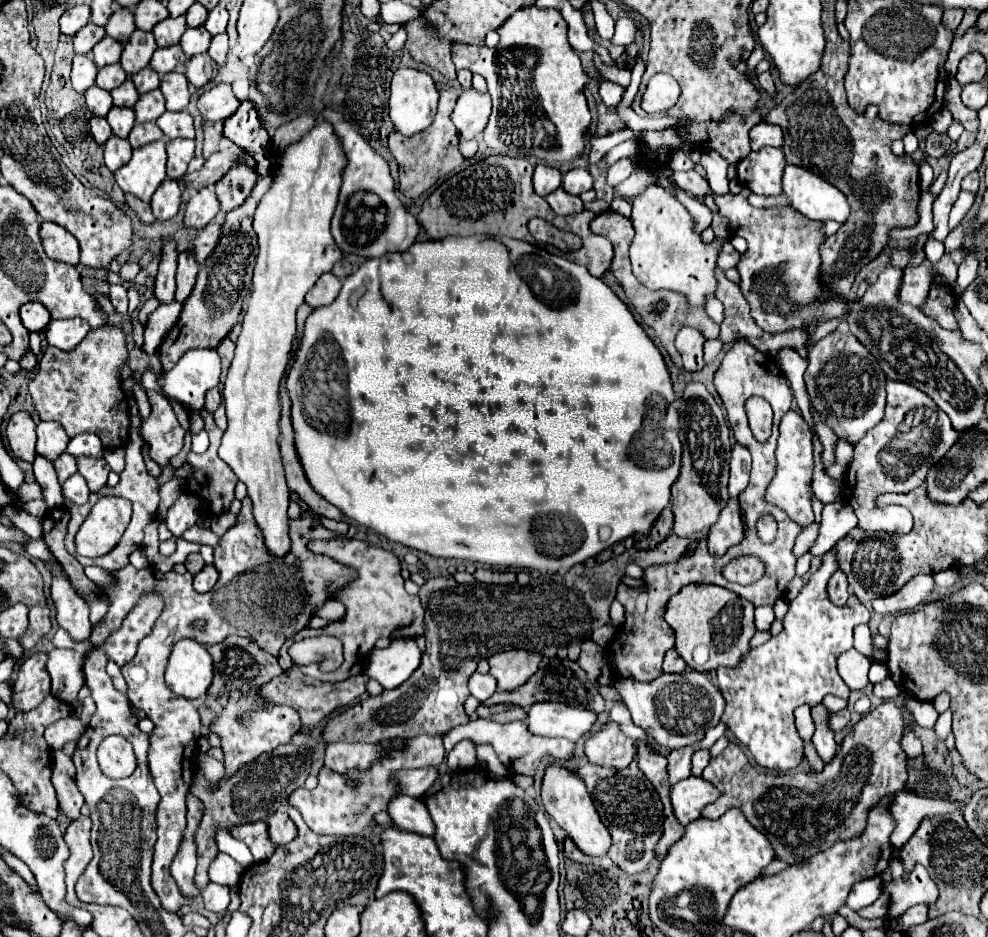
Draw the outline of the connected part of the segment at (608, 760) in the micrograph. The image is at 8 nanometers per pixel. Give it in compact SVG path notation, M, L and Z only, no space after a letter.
M606 722L594 730L584 744L586 758L604 768L626 768L636 756L634 742L622 734L616 722Z

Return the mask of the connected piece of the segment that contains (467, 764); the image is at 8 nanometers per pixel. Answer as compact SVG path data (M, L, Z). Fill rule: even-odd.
M460 740L448 754L448 766L452 770L472 768L476 764L476 744L472 740Z

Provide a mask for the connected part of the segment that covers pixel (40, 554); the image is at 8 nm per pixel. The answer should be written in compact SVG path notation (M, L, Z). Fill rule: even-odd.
M32 540L32 542L26 546L26 552L28 552L30 556L38 558L38 560L50 560L50 558L52 558L52 554L50 554L50 550L46 548L44 540Z

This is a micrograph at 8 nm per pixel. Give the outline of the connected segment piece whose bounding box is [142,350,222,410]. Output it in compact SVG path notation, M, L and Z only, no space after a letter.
M190 350L188 354L184 354L180 358L180 362L168 370L168 372L160 372L156 374L150 366L144 370L142 374L142 384L146 390L154 390L154 392L160 392L162 396L170 398L170 400L176 400L180 404L184 404L186 408L192 408L192 410L202 410L204 406L204 394L206 390L218 386L220 382L220 356L216 350Z

